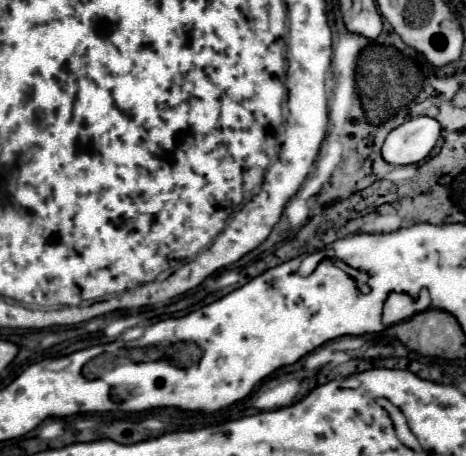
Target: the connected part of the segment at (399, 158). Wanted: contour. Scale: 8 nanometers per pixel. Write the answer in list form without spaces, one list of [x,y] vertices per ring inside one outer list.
[[[416,116],[396,126],[382,146],[382,158],[390,164],[418,164],[436,146],[440,124],[428,116]]]

